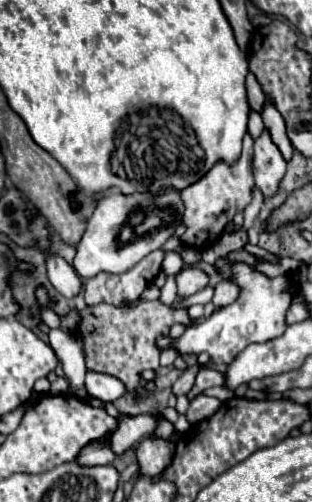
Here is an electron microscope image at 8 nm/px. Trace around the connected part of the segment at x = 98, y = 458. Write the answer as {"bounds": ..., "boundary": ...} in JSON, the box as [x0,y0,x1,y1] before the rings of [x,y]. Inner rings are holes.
{"bounds":[76,435,116,467],"boundary":[[[106,435],[100,441],[92,441],[86,447],[82,447],[76,457],[76,463],[84,467],[96,467],[96,465],[110,465],[114,459],[116,453],[110,447],[110,435]]]}

